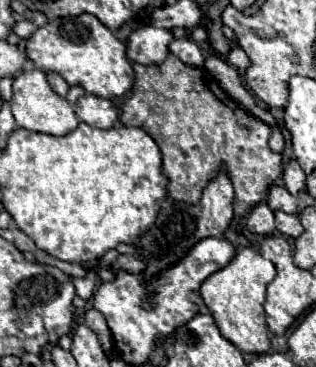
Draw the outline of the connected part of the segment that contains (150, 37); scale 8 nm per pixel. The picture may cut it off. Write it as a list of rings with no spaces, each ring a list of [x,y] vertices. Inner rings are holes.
[[[142,26],[134,30],[126,42],[126,56],[138,64],[162,64],[172,40],[170,30]]]

